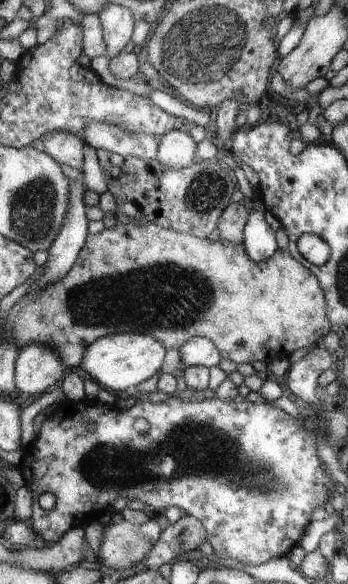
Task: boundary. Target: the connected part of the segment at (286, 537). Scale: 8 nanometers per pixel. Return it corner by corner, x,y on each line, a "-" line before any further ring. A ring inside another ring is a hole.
174,394
165,402
149,402
143,401
138,405
133,405
131,409
122,410
114,404
103,404
95,400
86,399
84,401
73,402
65,400
57,405
56,410
46,417
39,433
35,435
32,443
25,448
21,461
16,465
16,469
23,476
25,486
33,496
33,515
25,521
26,525
34,532
40,543
53,545
55,542
62,540
62,537
70,532
76,526
85,525
88,520
93,520
100,512
113,512
111,503
119,499
134,499
146,504
147,507
155,508
156,510
167,510
171,506
177,506
189,516
195,517
205,529
207,538
206,541
211,545
213,553
219,558
234,558
242,564
257,566
261,563
266,563
269,559
279,558
285,555
289,549
293,549
303,538
303,533
307,528
307,523
311,521
311,511
317,506
329,507
329,495
331,495
331,483
327,473
323,475
323,469
319,467
319,455
315,449
315,431
317,428
320,432
325,432
322,441
327,441
331,444
327,430
323,426
316,423
310,413
304,414
305,423
299,423
297,419
293,419
291,415
287,415
285,411
269,405
269,403
250,403
249,401
223,400
214,397
213,399
205,399
204,401
186,401
181,395
-
88,423
95,423
95,432
90,433
87,430
-
49,492
57,498
56,507
52,511
44,511
39,504
40,495

